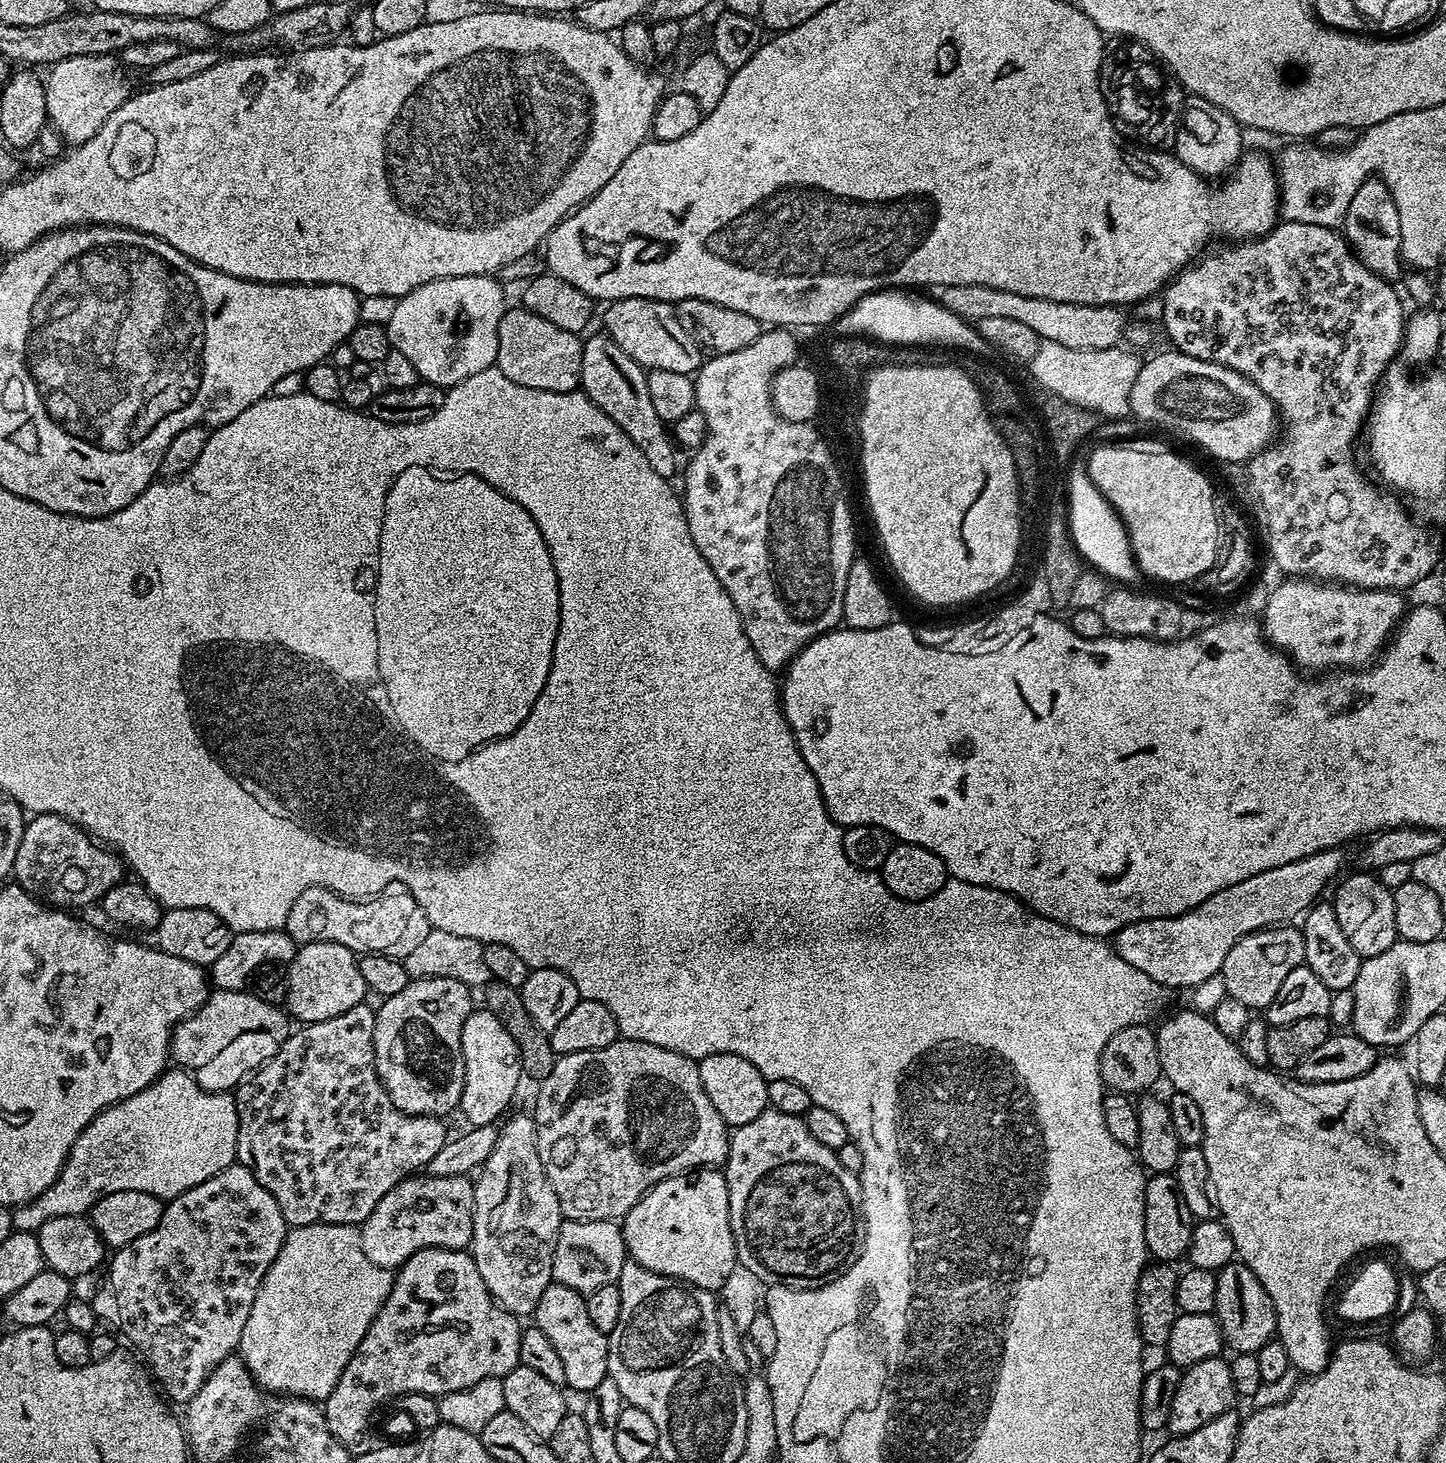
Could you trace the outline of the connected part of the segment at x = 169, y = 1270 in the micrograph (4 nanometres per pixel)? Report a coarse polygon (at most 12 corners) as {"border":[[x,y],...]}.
{"border":[[233,1162],[115,1249],[116,1316],[187,1405],[290,1225]]}

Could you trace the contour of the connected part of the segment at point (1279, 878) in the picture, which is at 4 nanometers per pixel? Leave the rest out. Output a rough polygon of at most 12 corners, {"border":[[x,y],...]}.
{"border":[[1340,848],[1262,870],[1192,912],[1134,922],[1122,962],[1163,988],[1219,977],[1246,934],[1321,899]]}

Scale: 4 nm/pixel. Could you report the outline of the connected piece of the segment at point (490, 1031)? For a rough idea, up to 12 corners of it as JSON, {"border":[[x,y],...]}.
{"border":[[494,1013],[462,1026],[469,1125],[496,1124],[522,1081],[518,1046]]}

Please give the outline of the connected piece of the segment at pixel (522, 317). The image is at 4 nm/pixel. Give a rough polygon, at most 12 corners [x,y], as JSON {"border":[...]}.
{"border":[[509,307],[495,367],[547,392],[580,388],[584,340]]}

